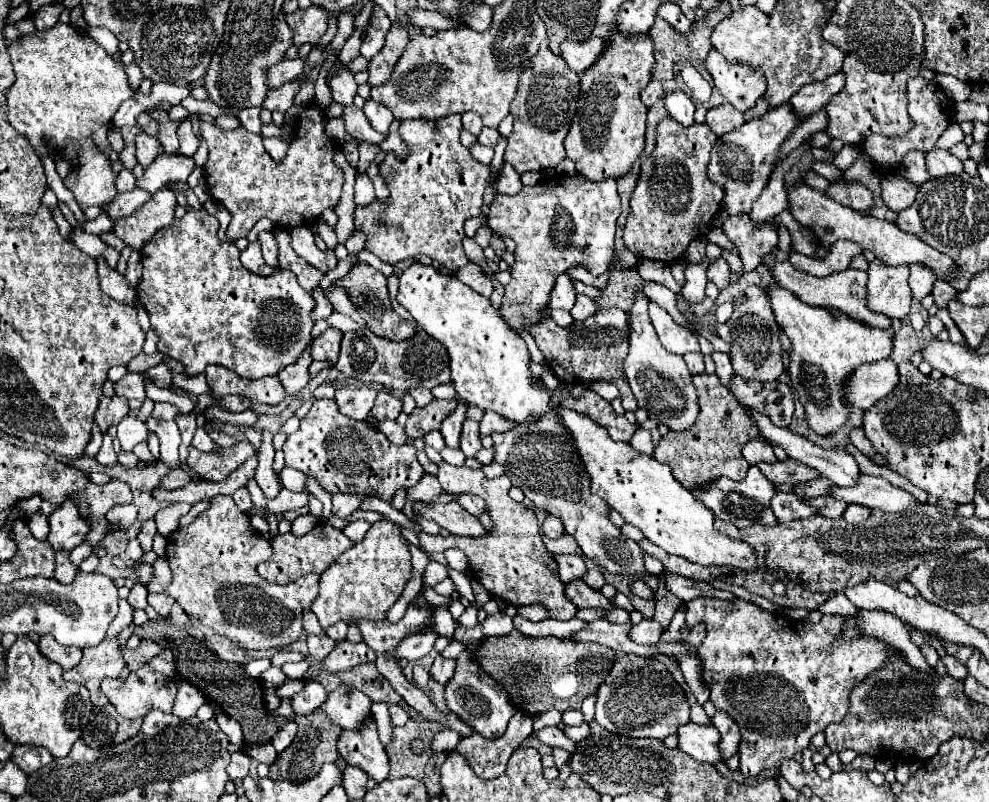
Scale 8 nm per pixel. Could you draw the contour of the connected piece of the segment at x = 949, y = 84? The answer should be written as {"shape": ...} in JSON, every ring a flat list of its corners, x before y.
{"shape":[[936,74,936,82,940,84,940,88,944,90,944,94,948,98,952,98,954,102,964,102,968,100,970,92,972,92,972,86,954,78,954,76,948,76,948,74]]}

